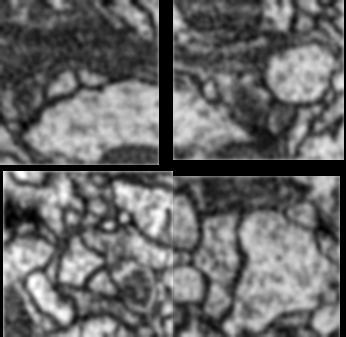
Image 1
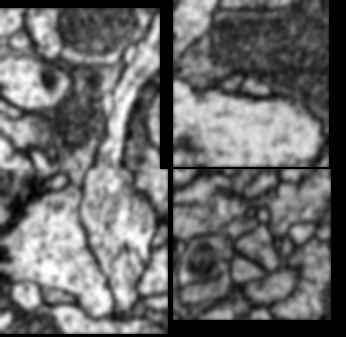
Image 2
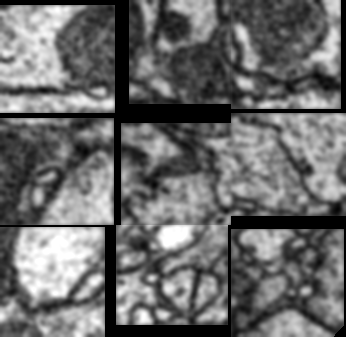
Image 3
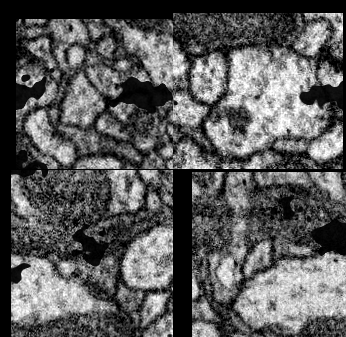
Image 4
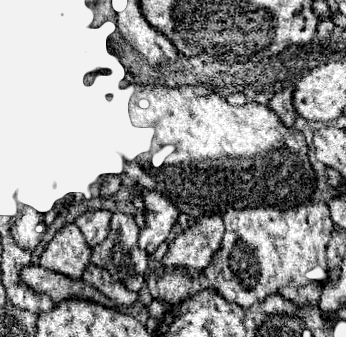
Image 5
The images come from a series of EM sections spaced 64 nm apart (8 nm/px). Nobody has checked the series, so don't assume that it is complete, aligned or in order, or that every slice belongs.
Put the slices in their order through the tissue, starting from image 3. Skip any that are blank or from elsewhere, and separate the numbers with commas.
3, 2, 1, 4, 5

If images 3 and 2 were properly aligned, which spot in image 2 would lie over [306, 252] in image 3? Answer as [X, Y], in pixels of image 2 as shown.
[152, 319]

